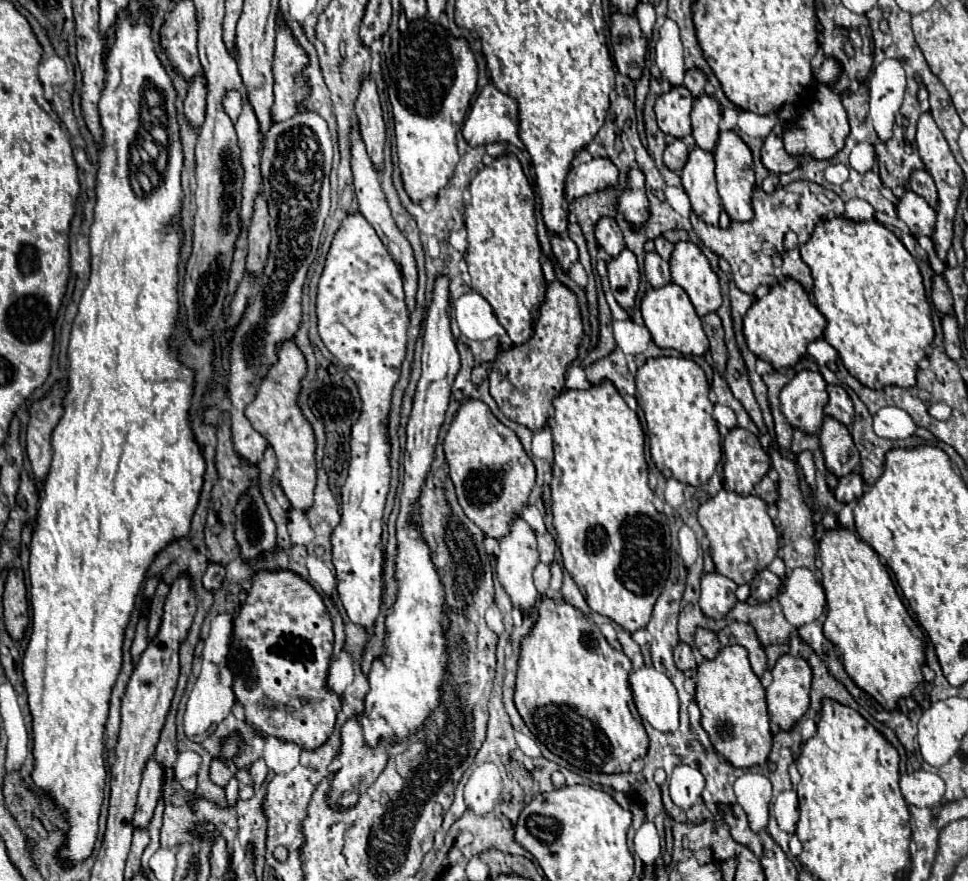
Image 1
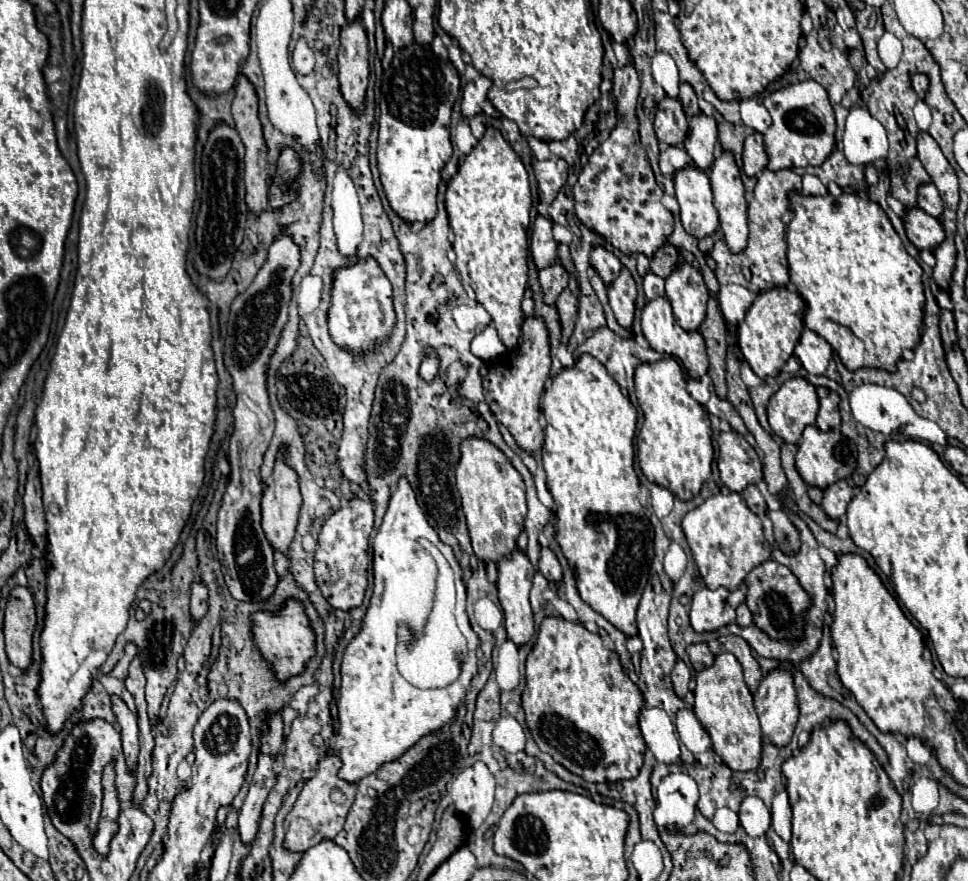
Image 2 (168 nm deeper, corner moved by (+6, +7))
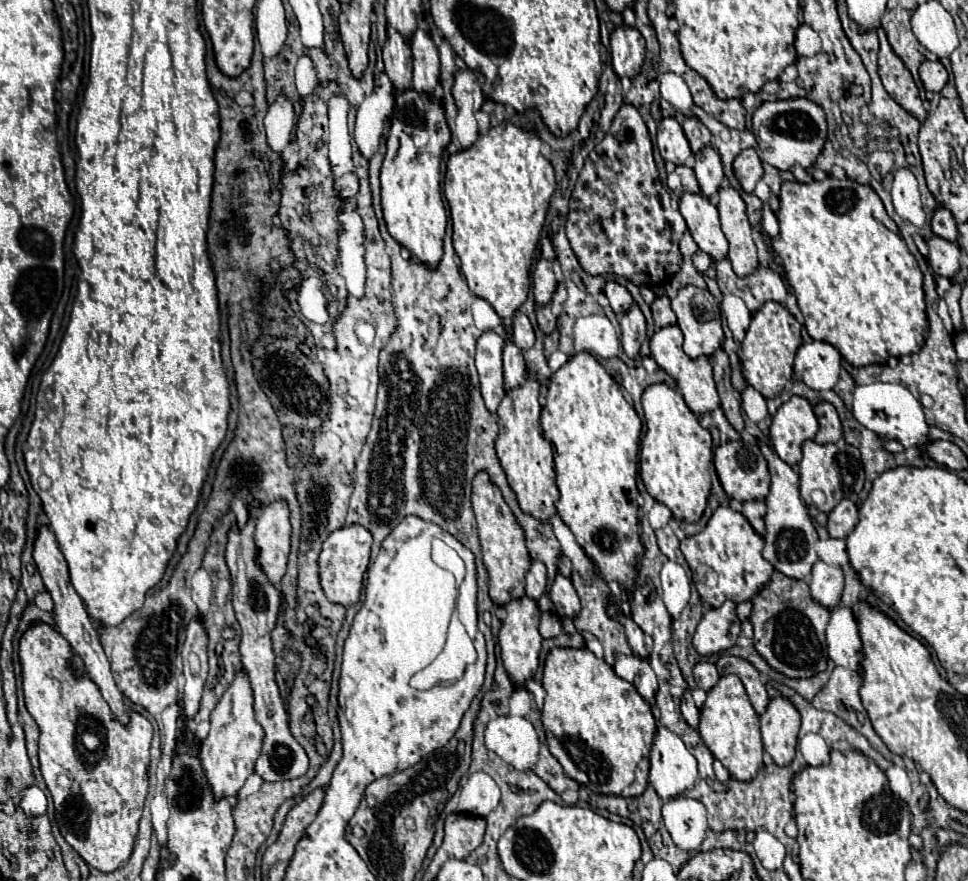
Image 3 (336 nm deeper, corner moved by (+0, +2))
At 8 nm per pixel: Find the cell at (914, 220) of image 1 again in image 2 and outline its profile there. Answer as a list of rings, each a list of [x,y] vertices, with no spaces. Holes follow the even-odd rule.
[[[912,208],[906,212],[904,226],[908,240],[918,250],[934,250],[946,238],[942,224],[936,218],[924,214],[924,210],[920,208]]]

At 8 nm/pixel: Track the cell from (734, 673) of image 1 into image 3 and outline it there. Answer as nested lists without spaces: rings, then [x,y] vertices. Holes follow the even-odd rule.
[[[722,675],[720,681],[708,691],[708,697],[700,709],[698,733],[704,739],[706,747],[712,751],[712,755],[720,759],[722,765],[730,771],[730,775],[738,781],[754,779],[758,769],[764,765],[760,717],[754,711],[738,675]]]

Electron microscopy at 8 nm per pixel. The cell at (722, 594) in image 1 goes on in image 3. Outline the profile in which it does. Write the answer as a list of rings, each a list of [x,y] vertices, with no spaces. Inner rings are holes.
[[[724,601],[720,607],[710,607],[694,633],[694,647],[700,655],[710,655],[732,647],[740,633],[740,619],[736,615],[736,605]]]

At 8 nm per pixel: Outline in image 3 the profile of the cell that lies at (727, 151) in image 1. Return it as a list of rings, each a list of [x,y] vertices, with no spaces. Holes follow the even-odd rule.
[[[720,187],[718,191],[718,213],[722,221],[722,231],[730,243],[728,259],[736,275],[750,275],[758,265],[756,245],[752,241],[752,227],[746,215],[746,203],[740,193],[732,187]]]

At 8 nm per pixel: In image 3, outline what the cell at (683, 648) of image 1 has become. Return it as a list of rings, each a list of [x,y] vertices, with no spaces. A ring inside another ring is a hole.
[[[686,689],[686,695],[682,697],[680,709],[682,709],[682,715],[688,721],[688,725],[690,727],[696,727],[698,725],[698,719],[700,719],[700,711],[698,711],[698,707],[692,701],[692,689]]]

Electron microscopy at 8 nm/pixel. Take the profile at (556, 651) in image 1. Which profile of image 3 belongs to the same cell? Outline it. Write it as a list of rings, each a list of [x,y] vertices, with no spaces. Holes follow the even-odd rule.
[[[554,647],[550,649],[544,663],[542,685],[546,691],[542,725],[546,731],[546,741],[550,753],[558,759],[570,779],[582,783],[600,795],[620,795],[620,797],[638,797],[648,787],[650,771],[650,747],[656,733],[656,721],[652,717],[650,705],[640,697],[636,687],[618,675],[614,669],[600,657],[596,657],[586,647]]]

